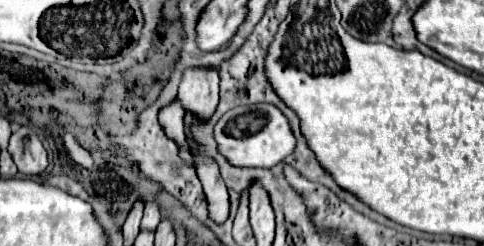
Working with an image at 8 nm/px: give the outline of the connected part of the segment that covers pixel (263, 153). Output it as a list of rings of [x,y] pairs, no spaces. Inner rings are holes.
[[[266,102],[236,106],[228,110],[214,126],[214,136],[220,152],[228,158],[230,164],[236,166],[272,168],[278,162],[282,162],[290,152],[294,152],[294,144],[296,144],[296,136],[290,128],[290,120],[284,114],[280,114],[276,106]]]

